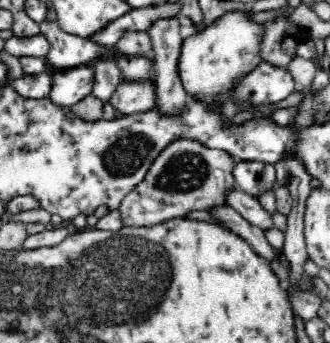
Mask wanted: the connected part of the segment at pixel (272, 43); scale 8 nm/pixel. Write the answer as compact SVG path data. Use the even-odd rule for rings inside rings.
M278 18L264 24L264 33L260 39L260 56L274 66L288 66L295 58L296 46L301 41L298 27L285 18Z

